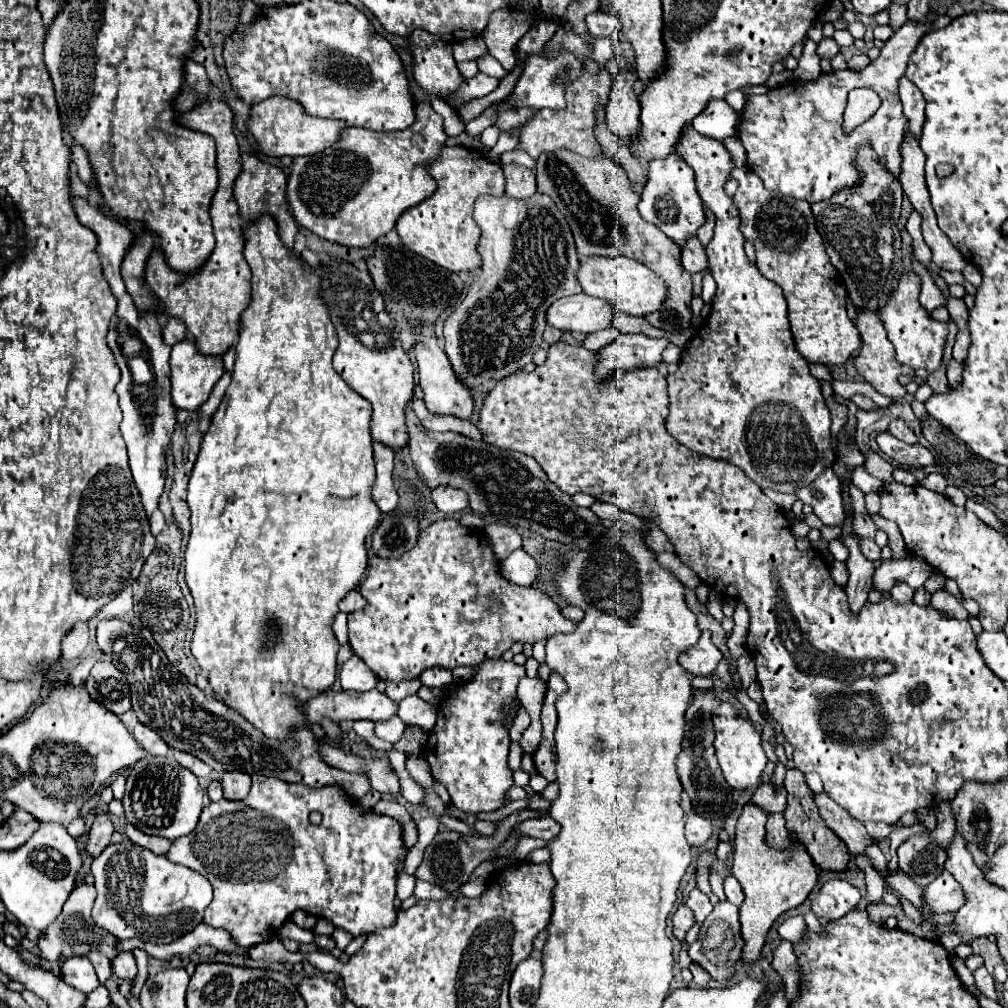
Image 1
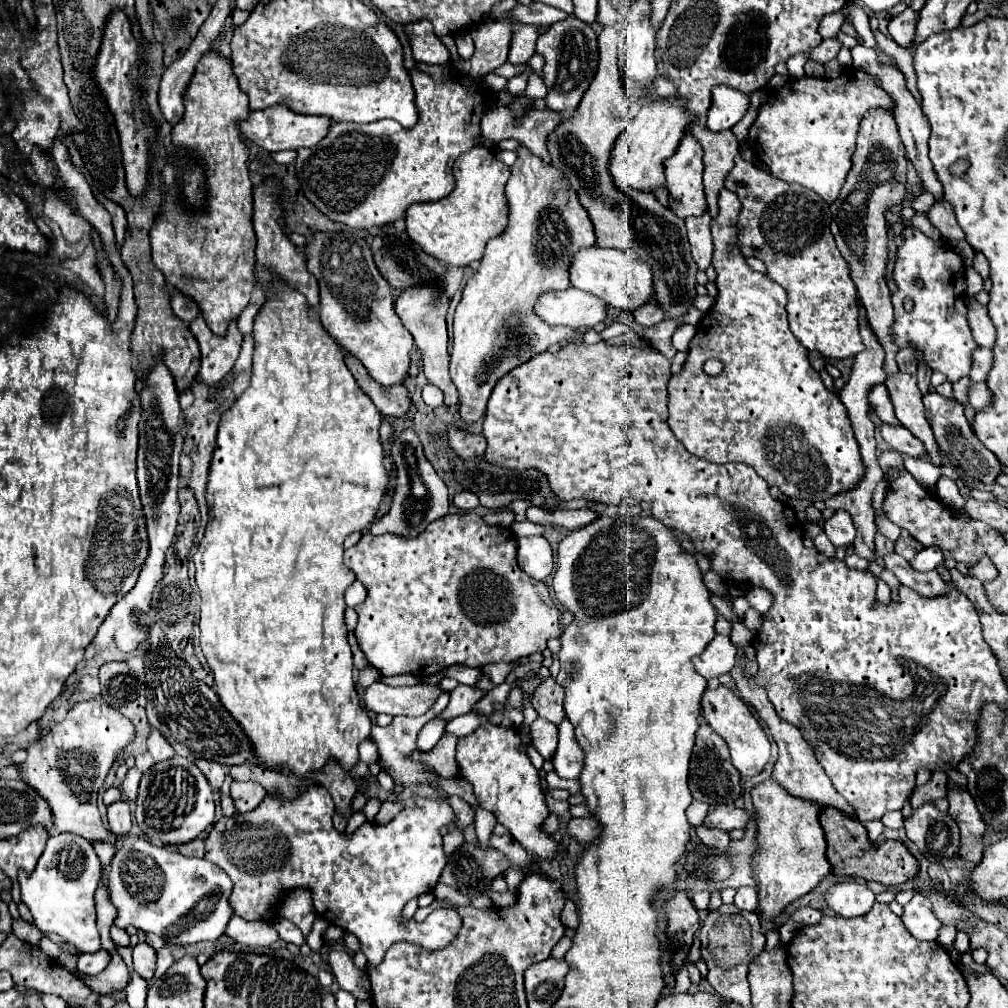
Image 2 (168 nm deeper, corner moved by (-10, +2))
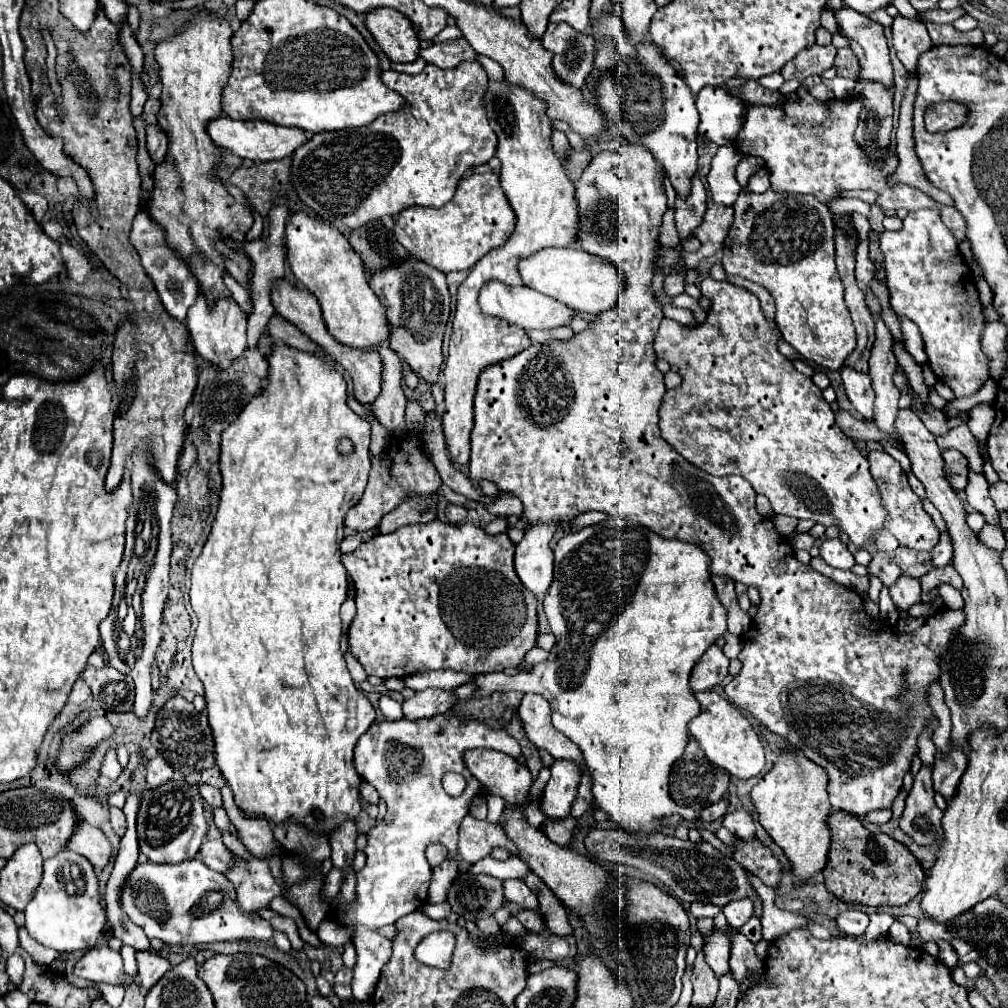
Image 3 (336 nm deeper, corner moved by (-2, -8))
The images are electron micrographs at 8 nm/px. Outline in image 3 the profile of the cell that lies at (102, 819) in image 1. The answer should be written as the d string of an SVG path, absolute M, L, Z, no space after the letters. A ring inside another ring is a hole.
M110 808L110 824L112 824L112 828L114 828L114 832L118 834L118 836L124 836L124 832L126 832L126 816L124 816L124 812L120 810L120 808Z

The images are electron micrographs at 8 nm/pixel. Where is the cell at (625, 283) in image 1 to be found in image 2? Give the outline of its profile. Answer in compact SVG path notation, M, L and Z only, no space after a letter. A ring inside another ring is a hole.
M582 248L574 254L570 264L570 284L578 290L590 292L602 298L608 306L634 312L648 304L654 298L654 276L650 266L634 256L632 252L624 252L618 248Z

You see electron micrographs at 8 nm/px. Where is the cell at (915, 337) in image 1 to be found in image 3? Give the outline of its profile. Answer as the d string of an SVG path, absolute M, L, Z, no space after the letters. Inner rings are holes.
M924 208L924 210L908 212L908 216L904 218L902 230L882 232L880 252L884 254L886 272L888 272L890 306L894 308L896 314L906 316L918 324L922 340L924 340L924 352L928 356L928 364L932 372L936 374L936 378L948 384L952 392L956 394L956 398L976 394L984 386L984 382L990 378L988 358L980 346L980 338L988 322L984 318L984 306L980 304L970 266L966 266L962 254L958 252L958 242L954 234L942 222L940 210Z

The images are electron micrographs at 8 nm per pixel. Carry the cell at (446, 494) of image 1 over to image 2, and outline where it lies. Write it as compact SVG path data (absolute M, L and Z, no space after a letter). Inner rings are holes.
M462 490L462 492L456 492L456 494L454 494L452 502L454 502L454 506L460 508L460 510L472 510L472 508L478 506L478 496L474 496L472 492Z

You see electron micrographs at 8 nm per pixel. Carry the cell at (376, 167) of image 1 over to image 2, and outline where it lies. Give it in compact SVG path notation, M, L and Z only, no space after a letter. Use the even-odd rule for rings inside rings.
M418 70L410 72L410 78L420 114L414 128L404 130L394 120L378 120L370 124L338 122L330 128L330 134L322 140L322 144L298 150L296 174L304 196L330 220L342 222L354 230L372 230L400 220L412 204L442 200L454 190L452 166L460 154L476 146L476 140L482 134L480 118L488 104L486 92L468 94L458 80L436 84L428 74Z

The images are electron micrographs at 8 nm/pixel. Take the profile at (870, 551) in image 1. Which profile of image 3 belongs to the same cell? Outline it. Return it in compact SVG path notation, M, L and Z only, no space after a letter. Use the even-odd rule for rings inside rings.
M900 576L894 586L890 586L890 598L898 610L908 610L914 602L922 600L922 590L920 582L910 578L910 576Z

